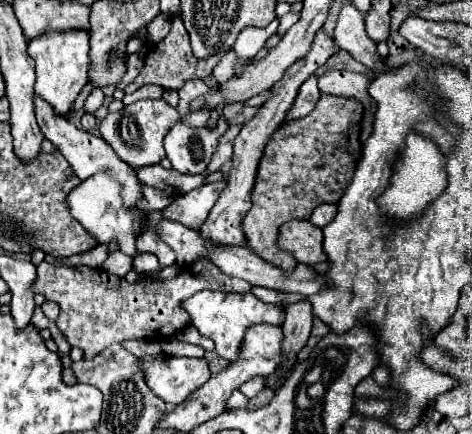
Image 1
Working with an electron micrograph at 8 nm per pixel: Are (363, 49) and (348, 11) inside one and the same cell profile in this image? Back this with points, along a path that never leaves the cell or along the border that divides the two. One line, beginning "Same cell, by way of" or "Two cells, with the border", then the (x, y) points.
Same cell, by way of (352, 32)

